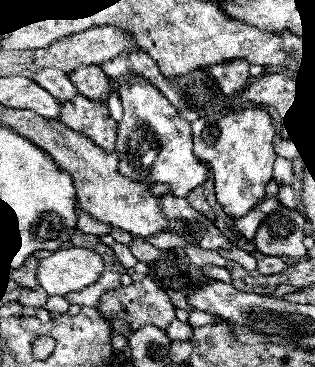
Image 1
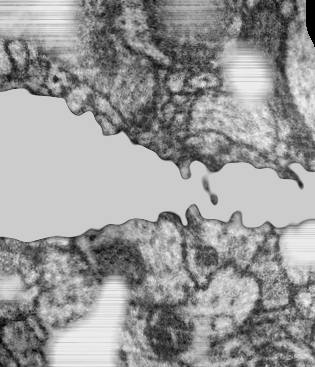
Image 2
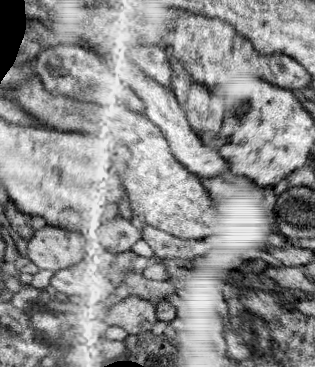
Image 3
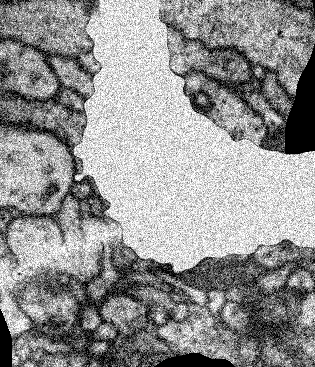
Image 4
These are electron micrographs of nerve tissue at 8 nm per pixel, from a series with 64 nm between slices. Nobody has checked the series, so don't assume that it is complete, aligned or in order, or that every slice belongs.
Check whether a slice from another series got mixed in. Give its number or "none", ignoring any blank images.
2

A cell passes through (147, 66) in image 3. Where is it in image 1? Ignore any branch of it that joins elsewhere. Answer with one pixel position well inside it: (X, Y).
(92, 82)

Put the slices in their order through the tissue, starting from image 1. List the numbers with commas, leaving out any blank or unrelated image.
1, 4, 3

